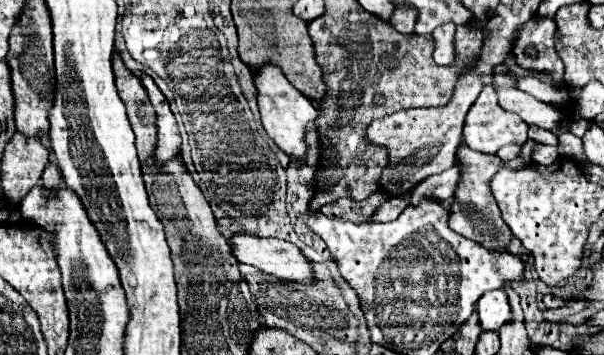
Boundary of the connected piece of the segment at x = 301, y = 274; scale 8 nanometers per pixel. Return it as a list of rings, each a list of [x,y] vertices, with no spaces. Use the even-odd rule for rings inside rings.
[[[233,233],[229,245],[239,263],[253,265],[279,281],[297,281],[301,285],[311,283],[311,263],[293,243]]]

